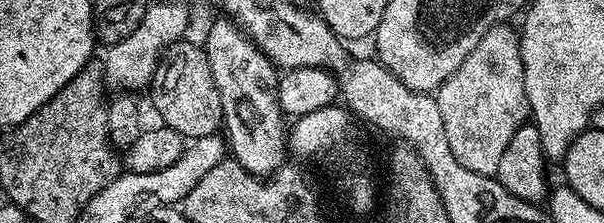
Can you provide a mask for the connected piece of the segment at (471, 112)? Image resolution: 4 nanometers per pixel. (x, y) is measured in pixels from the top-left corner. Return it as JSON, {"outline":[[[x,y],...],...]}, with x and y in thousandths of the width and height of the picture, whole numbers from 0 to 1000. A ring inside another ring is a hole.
{"outline":[[[825,112],[773,238],[773,274],[724,395],[720,439],[733,525],[733,578],[753,722],[795,785],[821,789],[839,632],[877,529],[876,457],[866,381],[863,184],[843,112]]]}

